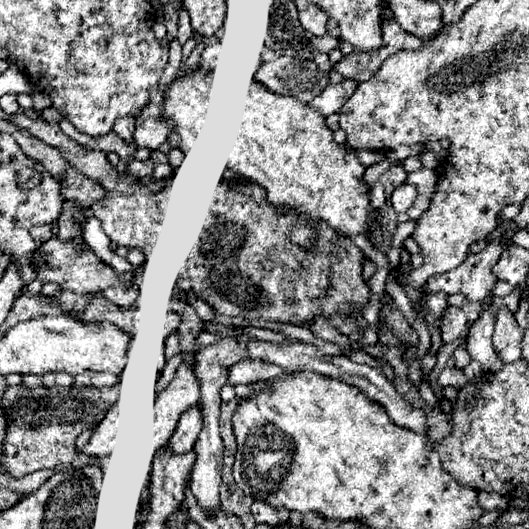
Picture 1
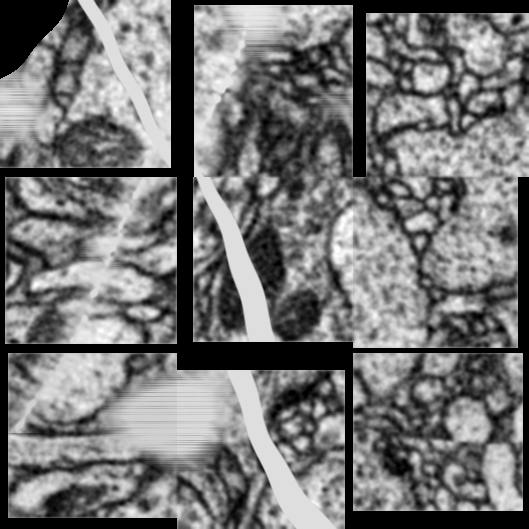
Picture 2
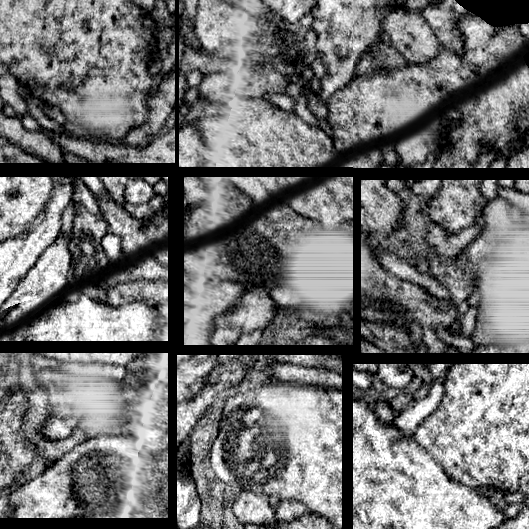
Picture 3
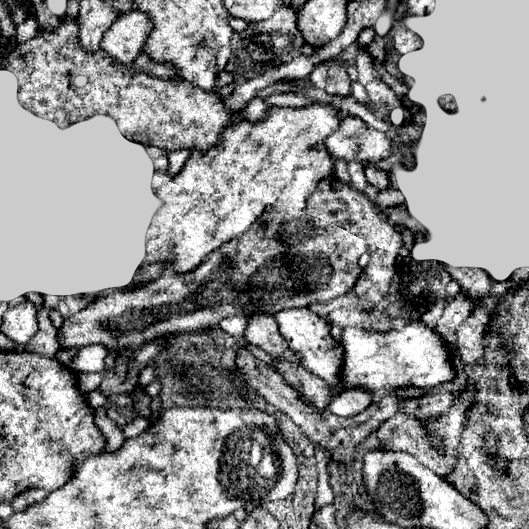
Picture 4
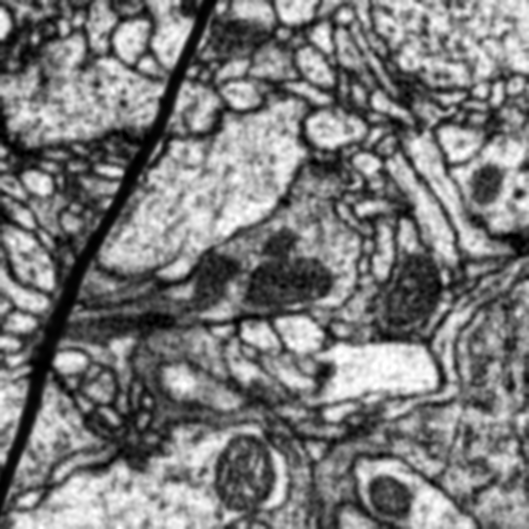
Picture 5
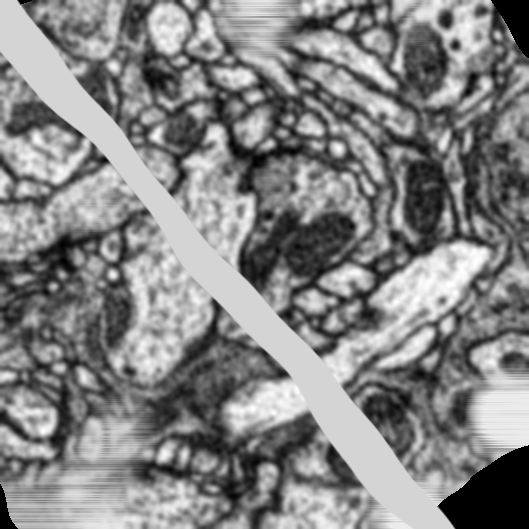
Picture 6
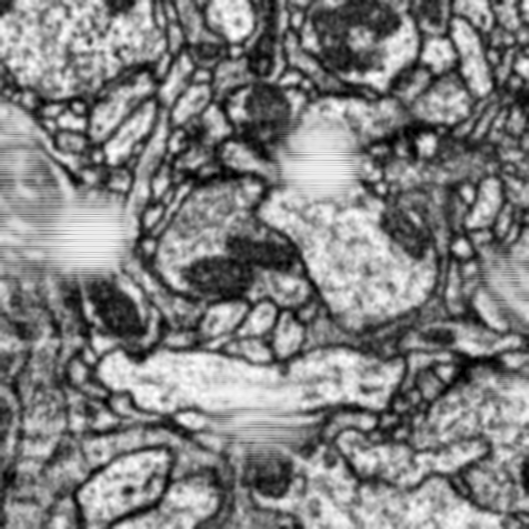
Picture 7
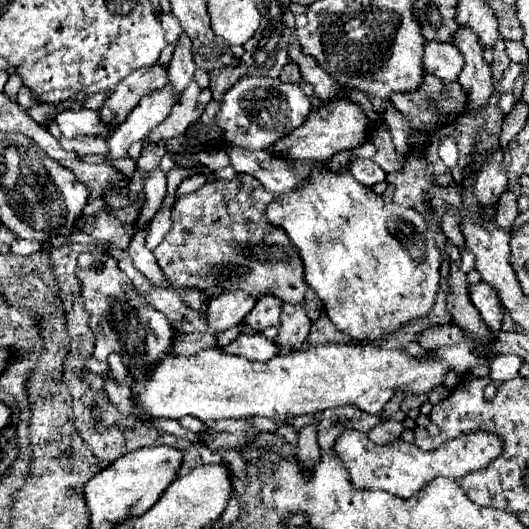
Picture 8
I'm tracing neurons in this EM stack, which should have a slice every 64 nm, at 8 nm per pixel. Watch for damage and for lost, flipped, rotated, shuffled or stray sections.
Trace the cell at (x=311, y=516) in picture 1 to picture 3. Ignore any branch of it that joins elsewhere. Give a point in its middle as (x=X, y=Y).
(x=288, y=511)

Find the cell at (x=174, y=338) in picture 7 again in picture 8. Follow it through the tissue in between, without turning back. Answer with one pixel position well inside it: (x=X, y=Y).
(x=187, y=345)

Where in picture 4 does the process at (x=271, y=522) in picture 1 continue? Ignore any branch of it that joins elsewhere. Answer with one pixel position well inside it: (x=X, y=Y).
(x=260, y=526)

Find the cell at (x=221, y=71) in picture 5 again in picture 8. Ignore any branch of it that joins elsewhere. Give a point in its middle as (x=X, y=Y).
(x=290, y=73)

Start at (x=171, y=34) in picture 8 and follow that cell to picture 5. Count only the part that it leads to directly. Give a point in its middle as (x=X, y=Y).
(x=346, y=55)

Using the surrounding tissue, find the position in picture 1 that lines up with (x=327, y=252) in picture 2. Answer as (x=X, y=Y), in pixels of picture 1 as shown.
(x=289, y=246)

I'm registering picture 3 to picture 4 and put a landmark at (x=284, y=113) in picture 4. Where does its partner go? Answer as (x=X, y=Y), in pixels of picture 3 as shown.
(x=261, y=113)

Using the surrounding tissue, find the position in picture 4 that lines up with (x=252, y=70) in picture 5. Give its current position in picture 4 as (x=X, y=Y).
(x=272, y=87)

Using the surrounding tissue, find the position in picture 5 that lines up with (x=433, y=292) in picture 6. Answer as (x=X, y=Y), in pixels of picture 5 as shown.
(x=357, y=386)

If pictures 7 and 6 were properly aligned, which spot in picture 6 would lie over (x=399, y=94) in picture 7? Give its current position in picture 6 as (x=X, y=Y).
(x=48, y=203)

